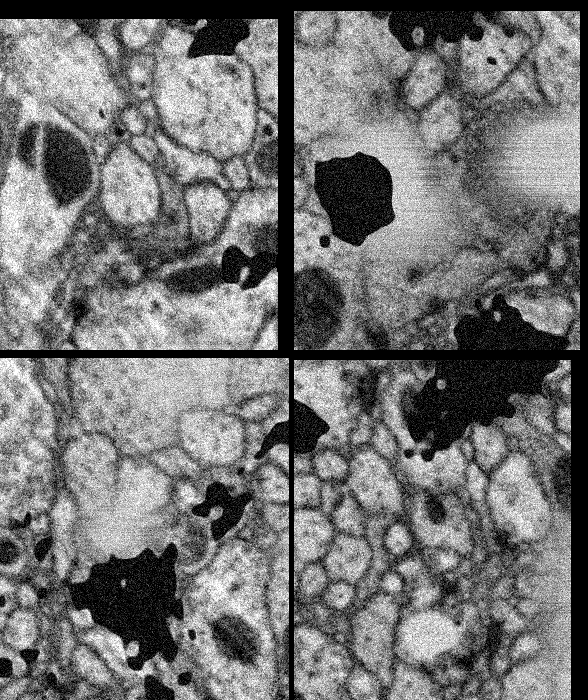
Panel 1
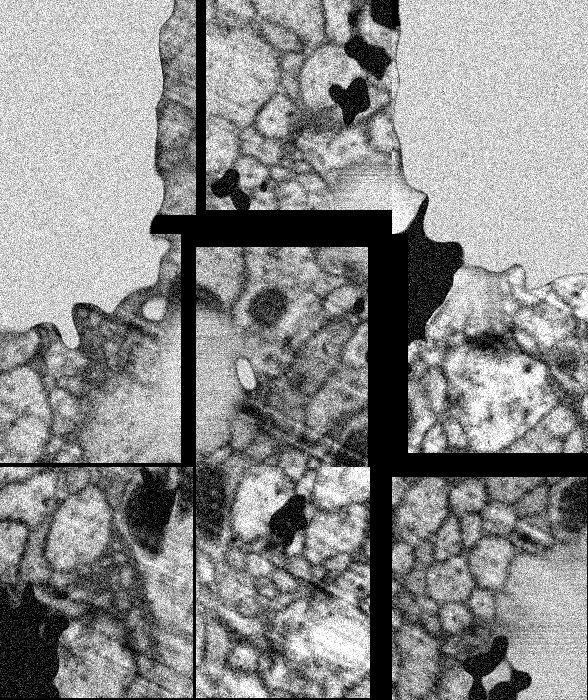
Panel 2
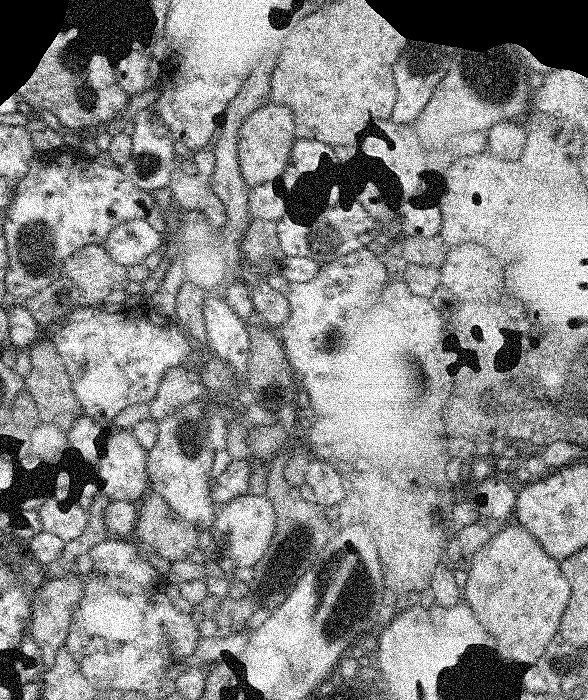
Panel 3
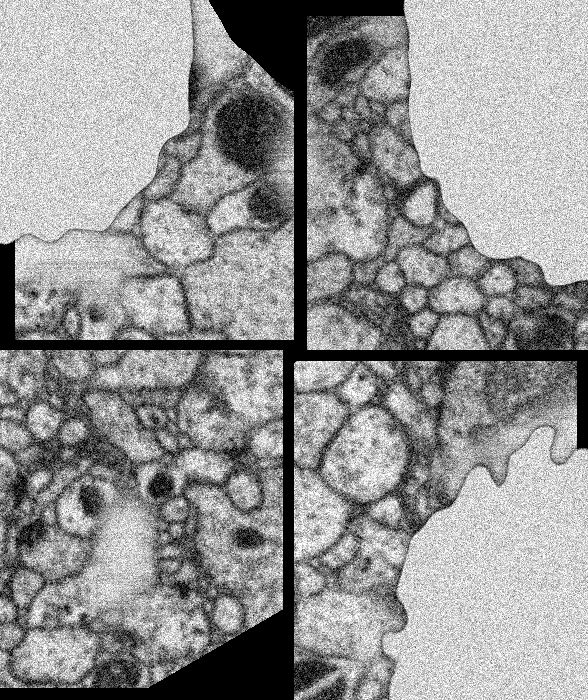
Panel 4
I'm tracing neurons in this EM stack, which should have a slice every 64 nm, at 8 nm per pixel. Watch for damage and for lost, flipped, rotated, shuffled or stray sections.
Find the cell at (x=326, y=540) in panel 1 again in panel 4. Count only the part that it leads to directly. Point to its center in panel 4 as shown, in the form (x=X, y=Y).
(x=455, y=294)

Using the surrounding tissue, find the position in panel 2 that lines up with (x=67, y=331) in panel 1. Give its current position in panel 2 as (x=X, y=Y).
(x=136, y=669)

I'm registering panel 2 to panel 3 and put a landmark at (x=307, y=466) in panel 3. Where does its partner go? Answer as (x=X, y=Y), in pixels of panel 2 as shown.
(x=232, y=431)

